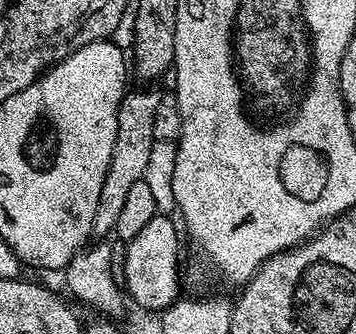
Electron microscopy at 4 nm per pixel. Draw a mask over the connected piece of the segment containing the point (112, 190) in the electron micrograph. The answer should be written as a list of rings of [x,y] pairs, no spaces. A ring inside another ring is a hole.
[[[127,90],[118,106],[118,124],[116,125],[116,145],[112,145],[112,161],[108,161],[108,173],[104,177],[104,186],[100,188],[100,201],[96,201],[96,217],[93,234],[106,237],[113,232],[116,220],[126,204],[127,194],[132,185],[145,177],[148,157],[155,141],[152,133],[152,121],[156,117],[156,105],[160,95],[154,91]]]

